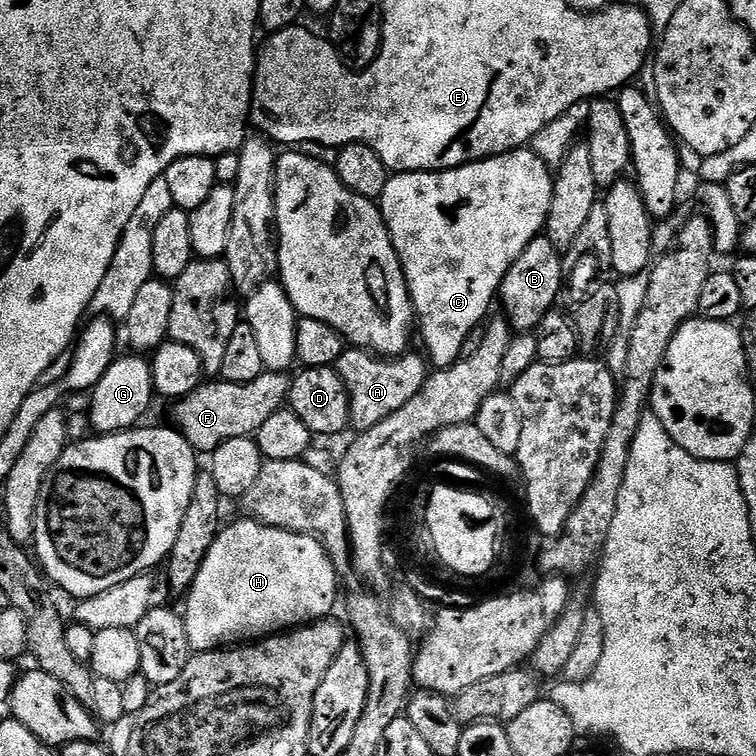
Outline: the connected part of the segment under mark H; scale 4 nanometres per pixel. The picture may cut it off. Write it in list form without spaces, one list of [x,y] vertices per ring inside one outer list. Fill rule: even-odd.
[[[251,518],[243,519],[234,521],[229,528],[227,525],[216,537],[202,562],[202,570],[198,570],[198,578],[194,578],[194,586],[186,593],[188,605],[182,608],[182,615],[193,653],[214,652],[237,642],[315,624],[317,620],[333,615],[338,572],[321,544],[301,532],[271,528]]]

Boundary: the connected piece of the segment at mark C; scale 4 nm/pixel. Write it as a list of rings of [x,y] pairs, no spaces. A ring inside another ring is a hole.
[[[528,146],[515,148],[512,152],[491,156],[485,160],[475,160],[472,164],[463,164],[460,168],[447,168],[444,172],[397,172],[389,175],[386,190],[382,190],[378,201],[380,213],[386,222],[386,230],[394,242],[394,250],[398,254],[404,277],[408,283],[414,316],[418,321],[418,328],[420,324],[420,336],[424,339],[425,350],[423,349],[423,351],[433,365],[436,363],[437,369],[451,368],[460,359],[462,344],[475,333],[472,331],[476,327],[479,329],[485,323],[486,317],[489,315],[487,312],[491,310],[492,304],[494,308],[494,301],[500,291],[500,284],[504,281],[504,276],[510,270],[510,266],[514,266],[514,262],[520,257],[522,250],[526,250],[526,246],[530,246],[530,242],[543,233],[544,224],[550,214],[553,179],[553,169]]]

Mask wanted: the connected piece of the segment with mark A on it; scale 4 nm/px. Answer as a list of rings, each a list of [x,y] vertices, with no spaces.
[[[345,347],[334,367],[346,386],[346,394],[350,398],[349,421],[357,433],[378,426],[378,422],[390,418],[394,410],[402,410],[402,406],[406,406],[406,402],[410,402],[410,398],[422,390],[430,375],[430,368],[425,357],[415,356],[414,352],[409,350],[402,356],[381,358],[363,348]]]

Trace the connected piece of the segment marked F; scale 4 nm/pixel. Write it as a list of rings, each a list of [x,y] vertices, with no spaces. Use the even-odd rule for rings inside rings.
[[[264,371],[254,382],[235,384],[217,379],[215,382],[201,382],[194,391],[175,401],[171,423],[190,442],[198,454],[215,452],[222,442],[230,438],[252,438],[270,418],[270,414],[279,412],[288,403],[290,380],[283,372]]]

